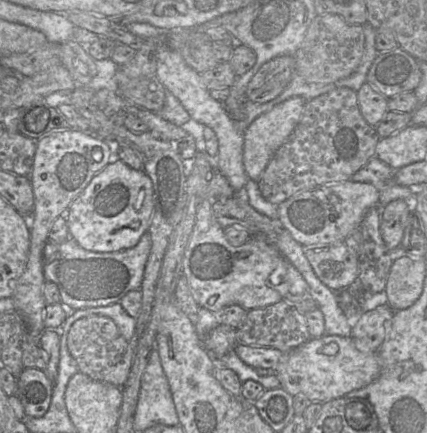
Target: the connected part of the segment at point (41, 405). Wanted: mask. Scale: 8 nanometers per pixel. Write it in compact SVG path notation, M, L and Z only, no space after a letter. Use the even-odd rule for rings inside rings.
M24 368L16 381L16 396L27 417L42 417L49 408L53 383L43 370Z

